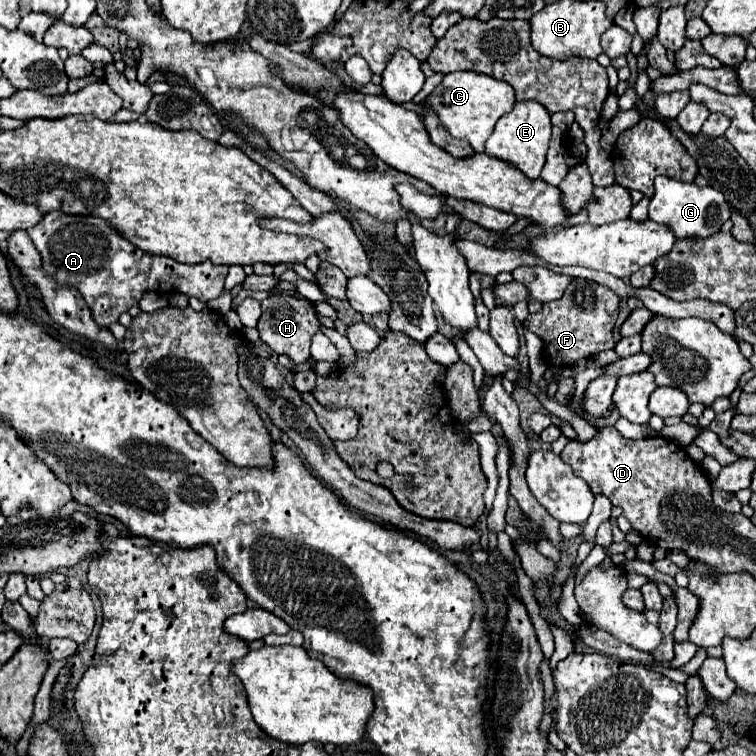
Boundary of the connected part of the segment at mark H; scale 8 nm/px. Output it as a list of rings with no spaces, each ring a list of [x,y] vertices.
[[[276,293],[262,301],[262,317],[258,321],[260,339],[278,355],[288,355],[296,365],[306,363],[310,357],[312,337],[322,329],[318,311],[310,299],[298,299],[288,293]]]

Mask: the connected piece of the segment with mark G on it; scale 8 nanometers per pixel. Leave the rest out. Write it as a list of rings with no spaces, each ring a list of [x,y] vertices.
[[[656,177],[654,181],[654,197],[650,201],[650,219],[656,223],[668,223],[678,239],[686,237],[706,237],[720,231],[720,225],[730,217],[728,203],[720,191],[706,185],[700,187],[696,183],[684,183],[672,177]]]

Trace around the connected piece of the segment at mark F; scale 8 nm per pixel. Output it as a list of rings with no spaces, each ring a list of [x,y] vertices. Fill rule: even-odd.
[[[574,279],[564,295],[554,303],[544,303],[536,315],[528,315],[524,329],[536,333],[544,341],[544,349],[550,361],[560,361],[572,367],[582,357],[592,357],[604,349],[614,347],[614,323],[618,317],[620,297],[594,281]]]

